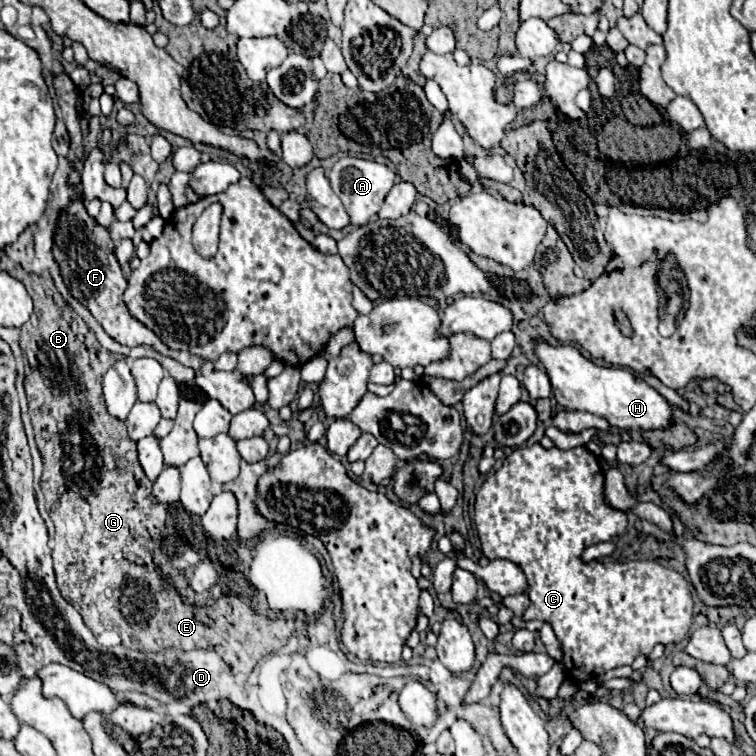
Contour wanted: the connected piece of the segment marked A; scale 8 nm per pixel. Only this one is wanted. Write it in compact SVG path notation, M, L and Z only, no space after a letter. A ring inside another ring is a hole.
M345 156L331 168L329 180L331 180L331 186L333 186L335 194L341 198L341 202L343 202L349 218L351 218L351 224L353 226L363 226L379 214L379 208L381 208L387 192L393 186L395 174L385 164L377 164L375 160Z

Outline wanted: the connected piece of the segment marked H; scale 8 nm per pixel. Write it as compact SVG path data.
M539 342L535 352L547 368L555 400L567 410L597 414L619 430L665 430L673 424L673 406L635 372L627 368L597 366L573 346Z

